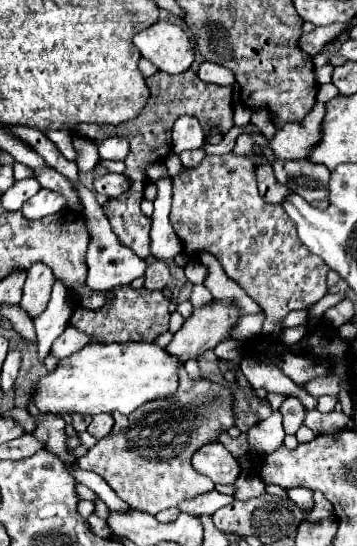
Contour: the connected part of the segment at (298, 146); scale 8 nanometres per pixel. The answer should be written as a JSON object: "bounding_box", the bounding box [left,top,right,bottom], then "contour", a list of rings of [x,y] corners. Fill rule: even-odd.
{"bounding_box":[270,102,326,160],"contour":[[[316,102],[312,112],[302,122],[292,122],[278,130],[274,140],[270,140],[270,150],[274,152],[274,156],[282,160],[308,158],[310,150],[316,146],[322,134],[324,112],[326,112],[324,104]]]}

